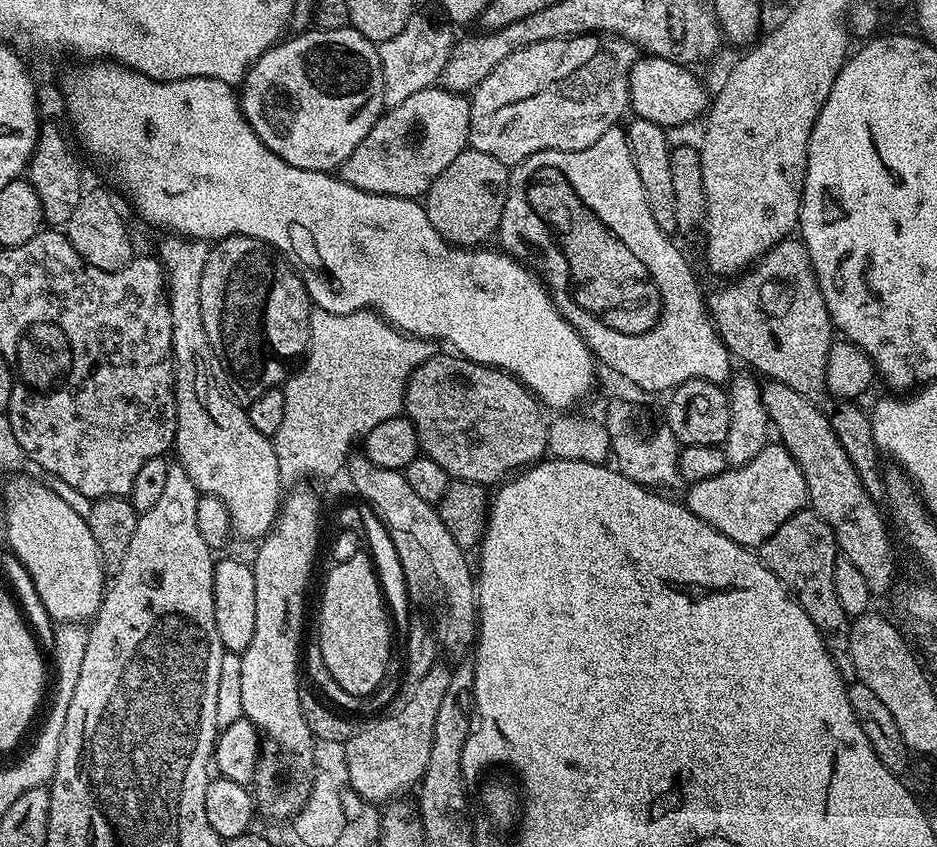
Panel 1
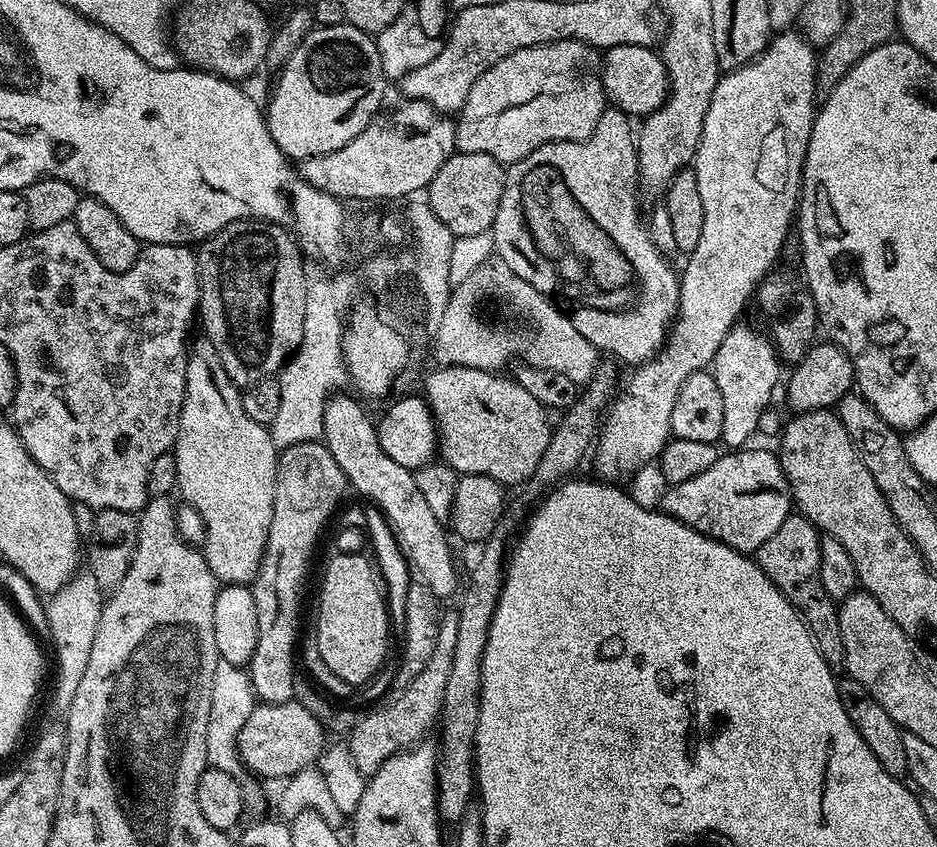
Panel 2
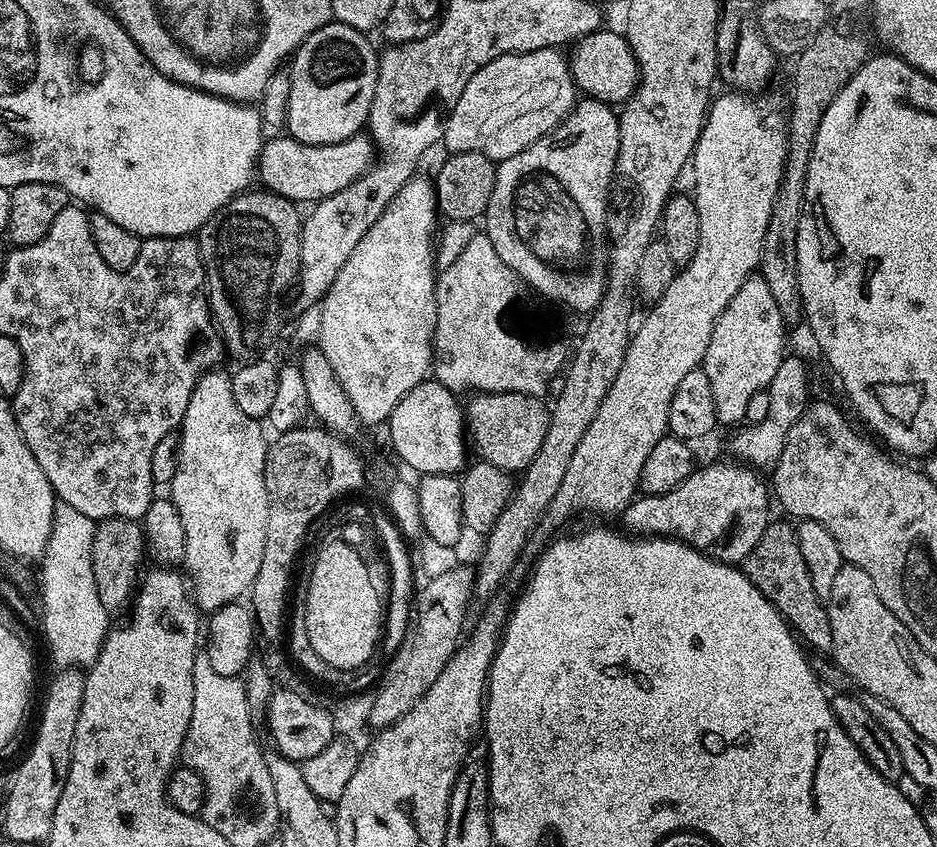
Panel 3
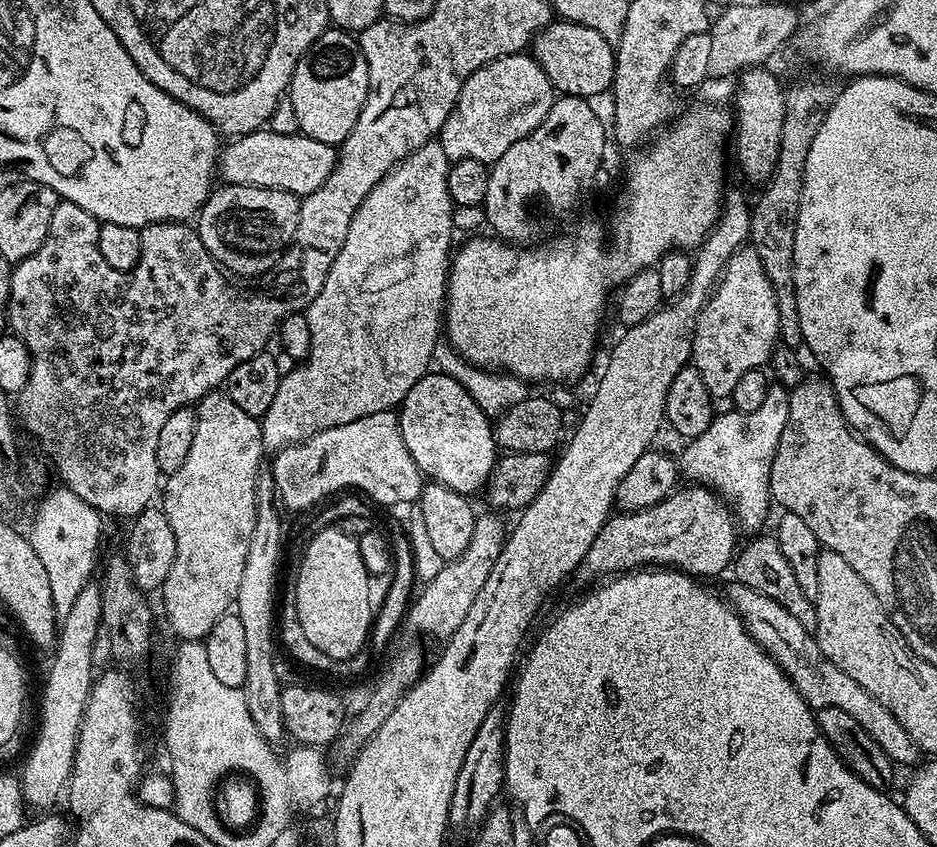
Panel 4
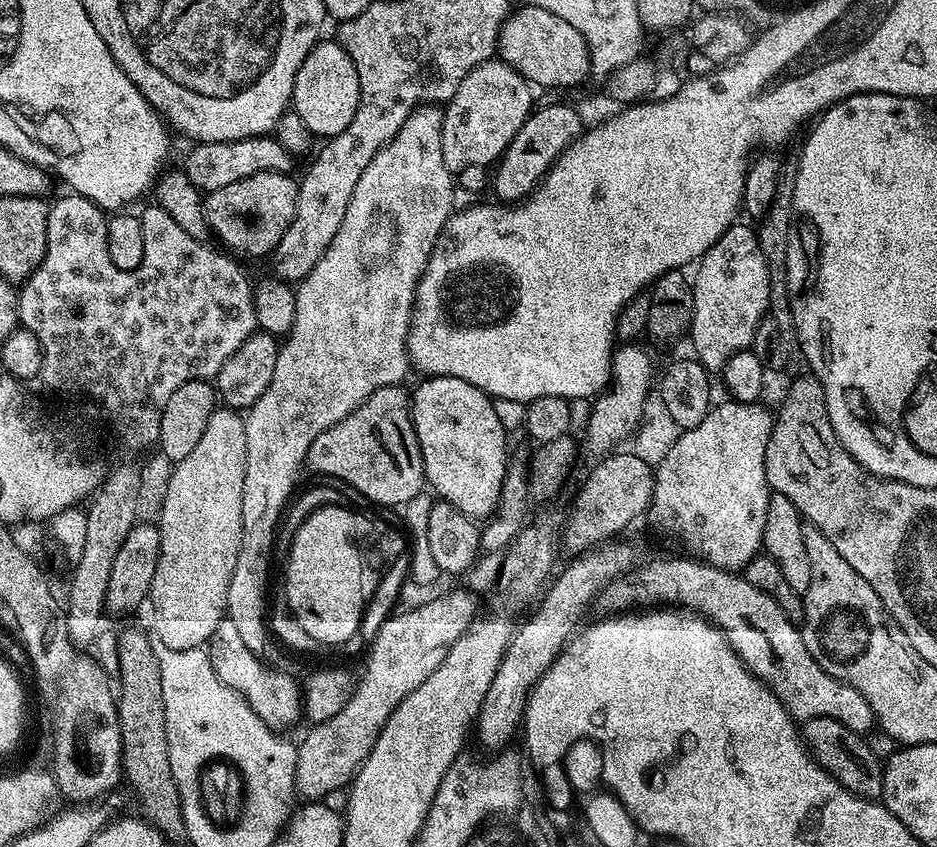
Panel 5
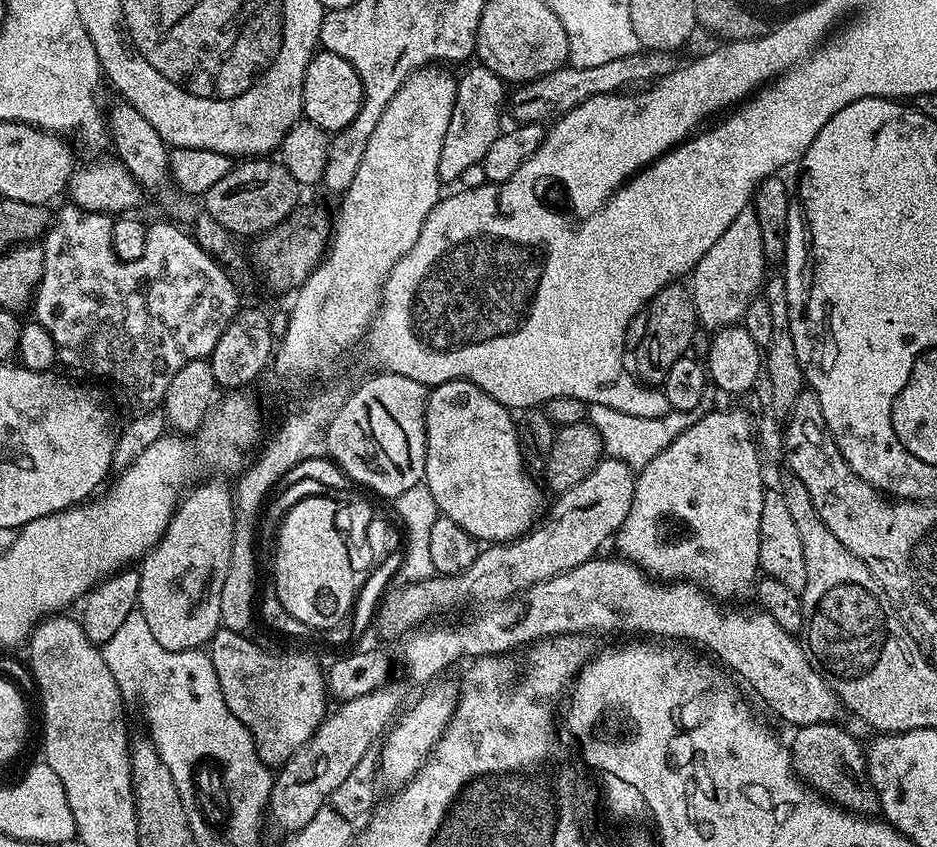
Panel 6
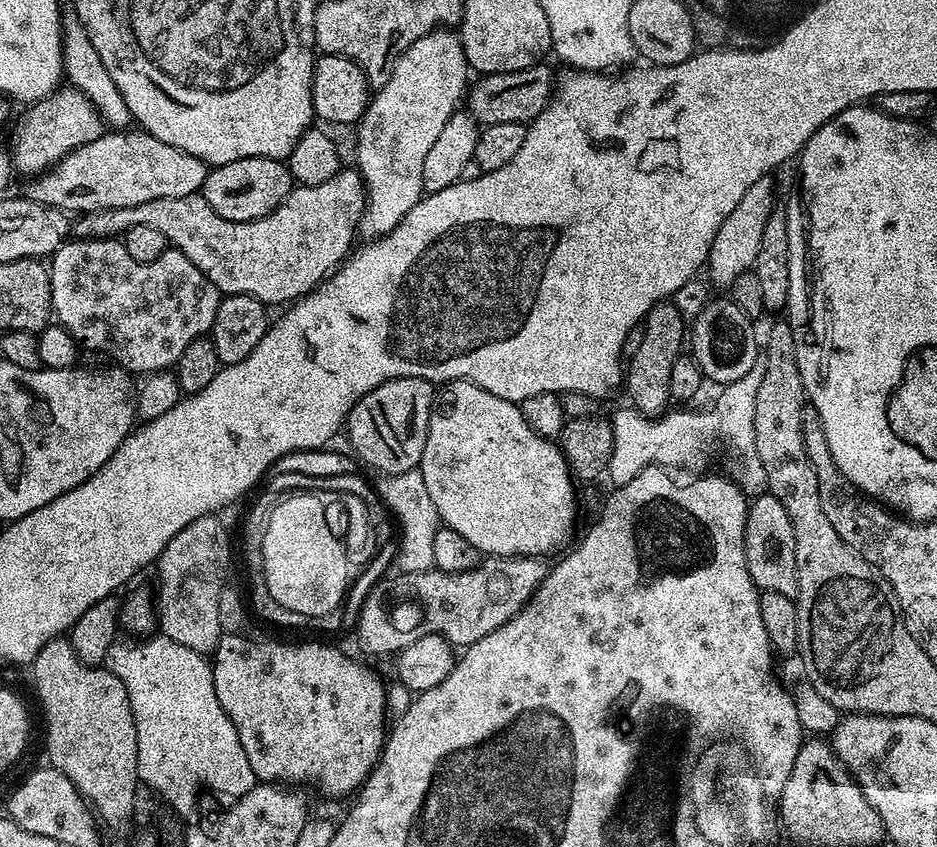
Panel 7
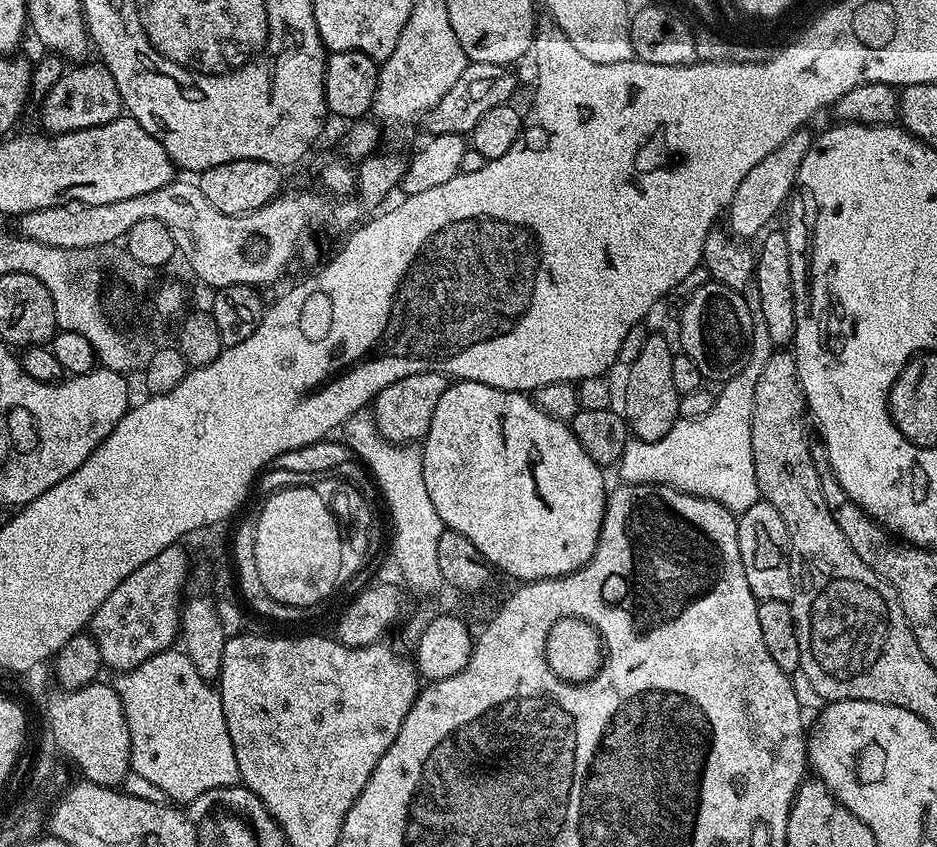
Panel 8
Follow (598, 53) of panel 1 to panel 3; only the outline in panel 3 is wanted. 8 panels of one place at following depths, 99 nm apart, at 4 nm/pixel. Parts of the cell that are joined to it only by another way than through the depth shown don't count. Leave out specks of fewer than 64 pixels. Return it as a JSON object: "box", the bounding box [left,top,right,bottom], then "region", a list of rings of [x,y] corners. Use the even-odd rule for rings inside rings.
{"box":[443,48,578,162],"region":[[[543,48],[542,50],[534,50],[533,52],[515,52],[514,54],[506,54],[494,58],[490,62],[486,62],[486,66],[482,66],[482,70],[478,70],[470,78],[470,82],[466,82],[466,90],[462,90],[462,98],[458,98],[458,102],[452,108],[452,113],[448,115],[444,122],[444,139],[443,147],[448,147],[449,153],[453,152],[477,152],[478,154],[486,154],[486,158],[490,158],[493,162],[499,162],[510,158],[514,154],[518,154],[522,150],[526,150],[526,146],[530,146],[534,142],[538,142],[538,138],[542,138],[547,132],[553,130],[564,121],[567,116],[572,113],[573,108],[578,103],[578,89],[572,80],[572,70],[569,61],[566,59],[563,51],[554,48]]]}

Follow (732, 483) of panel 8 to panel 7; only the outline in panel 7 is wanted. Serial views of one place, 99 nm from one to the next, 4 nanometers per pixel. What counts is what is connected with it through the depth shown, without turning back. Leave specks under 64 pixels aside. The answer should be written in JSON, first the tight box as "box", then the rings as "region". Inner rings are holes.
{"box":[607,355,768,498],"region":[[[757,355],[750,374],[742,374],[738,382],[723,385],[720,397],[712,404],[712,409],[705,416],[696,412],[675,412],[669,410],[655,418],[643,416],[631,406],[620,408],[610,416],[614,430],[614,450],[610,454],[607,479],[613,480],[613,485],[619,486],[630,482],[644,468],[651,464],[661,465],[669,470],[676,468],[700,468],[708,460],[712,447],[719,440],[725,440],[732,448],[744,448],[736,456],[736,473],[734,479],[739,484],[745,496],[755,498],[765,495],[768,483],[766,470],[762,470],[762,462],[758,459],[754,434],[754,402],[758,402],[758,386],[762,386],[762,374],[766,374],[766,358]]]}

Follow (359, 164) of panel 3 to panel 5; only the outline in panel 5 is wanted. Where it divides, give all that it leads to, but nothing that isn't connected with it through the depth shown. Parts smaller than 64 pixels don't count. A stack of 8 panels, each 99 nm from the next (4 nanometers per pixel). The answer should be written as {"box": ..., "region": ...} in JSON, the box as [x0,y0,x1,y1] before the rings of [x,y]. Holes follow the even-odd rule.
{"box":[183,135,294,194],"region":[[[271,135],[242,138],[230,142],[196,142],[191,145],[188,157],[184,160],[183,171],[187,173],[192,185],[207,194],[214,190],[222,190],[222,186],[230,186],[230,182],[238,182],[242,178],[250,178],[250,174],[263,172],[293,171],[294,158]]]}

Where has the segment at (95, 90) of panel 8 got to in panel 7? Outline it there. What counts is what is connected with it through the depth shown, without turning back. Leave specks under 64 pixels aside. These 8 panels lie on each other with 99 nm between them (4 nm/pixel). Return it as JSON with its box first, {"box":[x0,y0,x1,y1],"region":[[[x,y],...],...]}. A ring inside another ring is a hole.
{"box":[10,86,106,178],"region":[[[71,86],[58,88],[45,100],[37,100],[25,112],[28,113],[17,122],[12,132],[10,153],[13,169],[27,178],[35,178],[47,172],[62,157],[86,146],[86,142],[94,142],[94,138],[103,136],[106,131],[106,125],[90,98]]]}

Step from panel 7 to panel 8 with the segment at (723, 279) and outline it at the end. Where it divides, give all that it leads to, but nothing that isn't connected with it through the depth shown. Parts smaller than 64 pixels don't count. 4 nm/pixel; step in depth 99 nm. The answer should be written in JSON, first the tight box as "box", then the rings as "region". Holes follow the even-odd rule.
{"box":[726,130,813,238],"region":[[[808,130],[795,132],[786,142],[782,142],[782,146],[778,146],[776,152],[762,158],[762,162],[758,162],[758,166],[754,166],[754,170],[750,170],[746,178],[742,178],[742,186],[734,190],[734,198],[726,209],[727,227],[732,235],[741,238],[759,237],[771,225],[768,223],[779,214],[783,204],[785,207],[789,203],[793,195],[802,158],[806,158],[813,139],[813,133],[808,133]]]}

